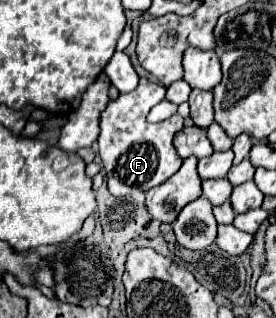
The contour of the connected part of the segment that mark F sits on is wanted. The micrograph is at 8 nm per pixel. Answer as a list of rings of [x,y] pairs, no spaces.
[[[142,77],[138,87],[130,93],[120,93],[116,99],[110,99],[100,117],[100,159],[106,169],[108,189],[114,197],[130,195],[130,187],[140,191],[148,191],[166,179],[170,179],[182,165],[180,157],[174,151],[172,137],[182,129],[182,117],[170,117],[160,123],[148,123],[148,111],[164,99],[166,87],[160,83],[152,83]]]

